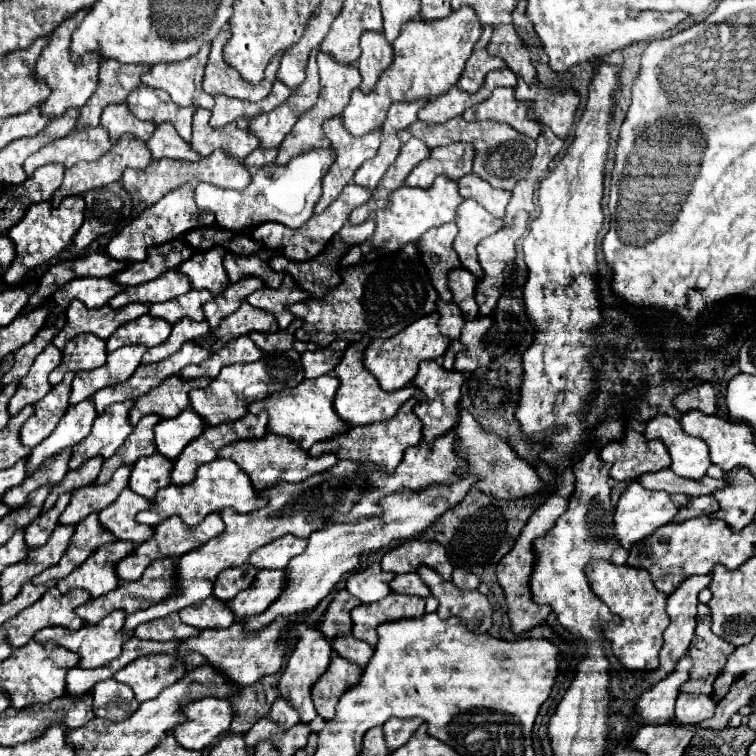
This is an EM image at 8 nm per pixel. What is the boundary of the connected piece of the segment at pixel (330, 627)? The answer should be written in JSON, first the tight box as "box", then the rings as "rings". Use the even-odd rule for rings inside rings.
{"box":[318,590,358,638],"rings":[[[340,590],[336,598],[330,602],[328,610],[324,612],[324,620],[318,624],[318,630],[328,638],[334,638],[338,634],[348,634],[352,628],[350,610],[356,606],[358,606],[358,600],[350,596],[348,590]]]}

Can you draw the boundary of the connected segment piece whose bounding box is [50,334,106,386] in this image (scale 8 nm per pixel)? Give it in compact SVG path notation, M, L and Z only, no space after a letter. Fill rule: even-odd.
M78 334L76 338L68 340L60 366L50 374L50 384L56 386L66 372L94 370L104 362L106 362L106 342L98 340L98 336Z

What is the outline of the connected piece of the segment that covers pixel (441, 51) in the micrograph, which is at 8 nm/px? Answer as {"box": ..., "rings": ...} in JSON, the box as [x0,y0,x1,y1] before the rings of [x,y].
{"box":[344,8,482,136],"rings":[[[458,8],[448,18],[422,22],[410,20],[402,26],[400,36],[394,40],[394,62],[376,82],[376,88],[370,94],[354,90],[348,106],[344,108],[344,128],[352,136],[366,136],[382,128],[386,112],[394,102],[414,102],[414,100],[434,100],[446,94],[460,78],[466,60],[472,54],[476,40],[480,38],[482,28],[472,8]]]}

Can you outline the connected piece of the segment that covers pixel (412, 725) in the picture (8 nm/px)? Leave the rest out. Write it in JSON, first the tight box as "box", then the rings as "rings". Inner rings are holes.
{"box":[382,718,422,750],"rings":[[[390,718],[382,728],[384,728],[384,736],[386,736],[386,744],[388,748],[396,750],[400,746],[404,746],[410,736],[416,732],[416,728],[422,724],[422,720],[418,718]]]}

